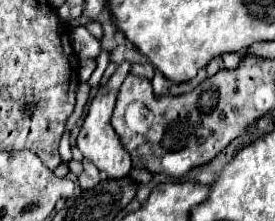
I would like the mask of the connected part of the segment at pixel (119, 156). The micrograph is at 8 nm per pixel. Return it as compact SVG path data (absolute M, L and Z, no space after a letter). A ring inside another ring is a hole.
M124 61L116 67L116 73L110 77L110 81L106 85L102 85L96 93L96 97L92 99L90 103L90 109L88 109L88 115L80 127L80 133L78 133L78 139L76 139L76 145L78 149L82 151L82 155L94 163L100 171L104 171L108 177L112 179L120 179L120 177L126 177L132 169L132 159L130 159L130 153L124 149L124 145L120 143L118 135L114 133L112 125L110 125L110 115L114 111L114 105L116 105L116 95L118 95L118 89L122 85L122 81L126 79L130 71L130 63Z

